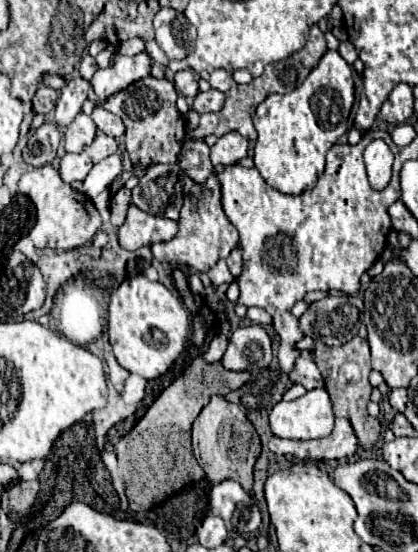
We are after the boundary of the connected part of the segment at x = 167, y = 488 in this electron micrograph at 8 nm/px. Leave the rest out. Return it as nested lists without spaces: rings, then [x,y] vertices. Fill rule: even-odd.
[[[196,357],[188,369],[148,407],[136,427],[114,445],[118,455],[118,471],[126,483],[126,497],[132,511],[150,509],[174,491],[182,489],[186,483],[200,481],[204,477],[204,471],[192,453],[192,423],[212,395],[228,395],[230,391],[242,387],[248,379],[248,371],[234,373],[224,369],[222,363],[208,363],[202,357]]]

